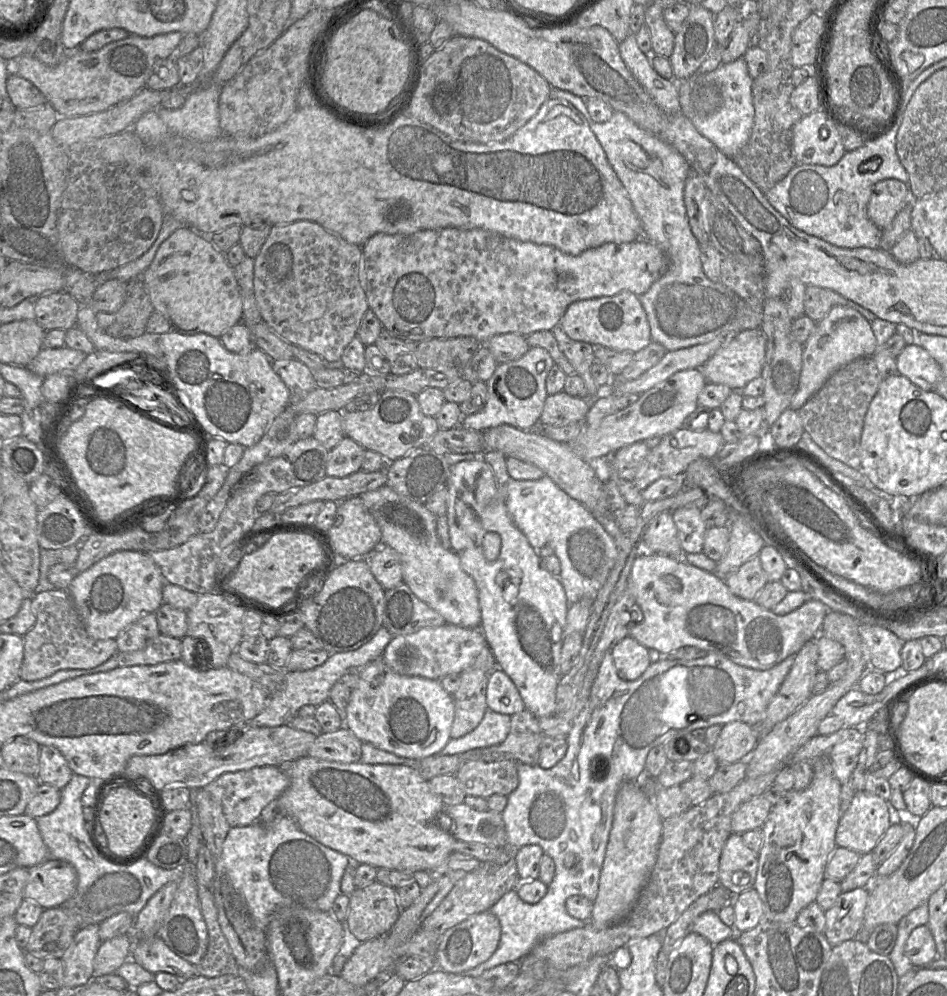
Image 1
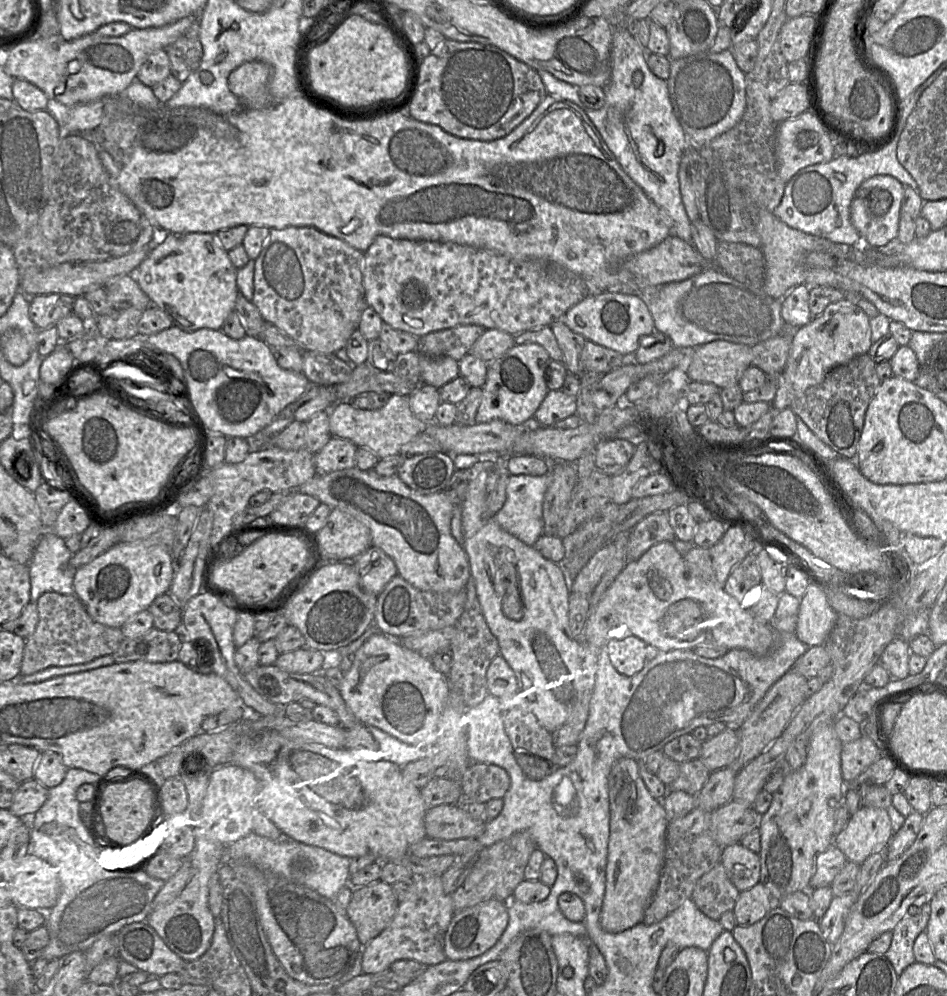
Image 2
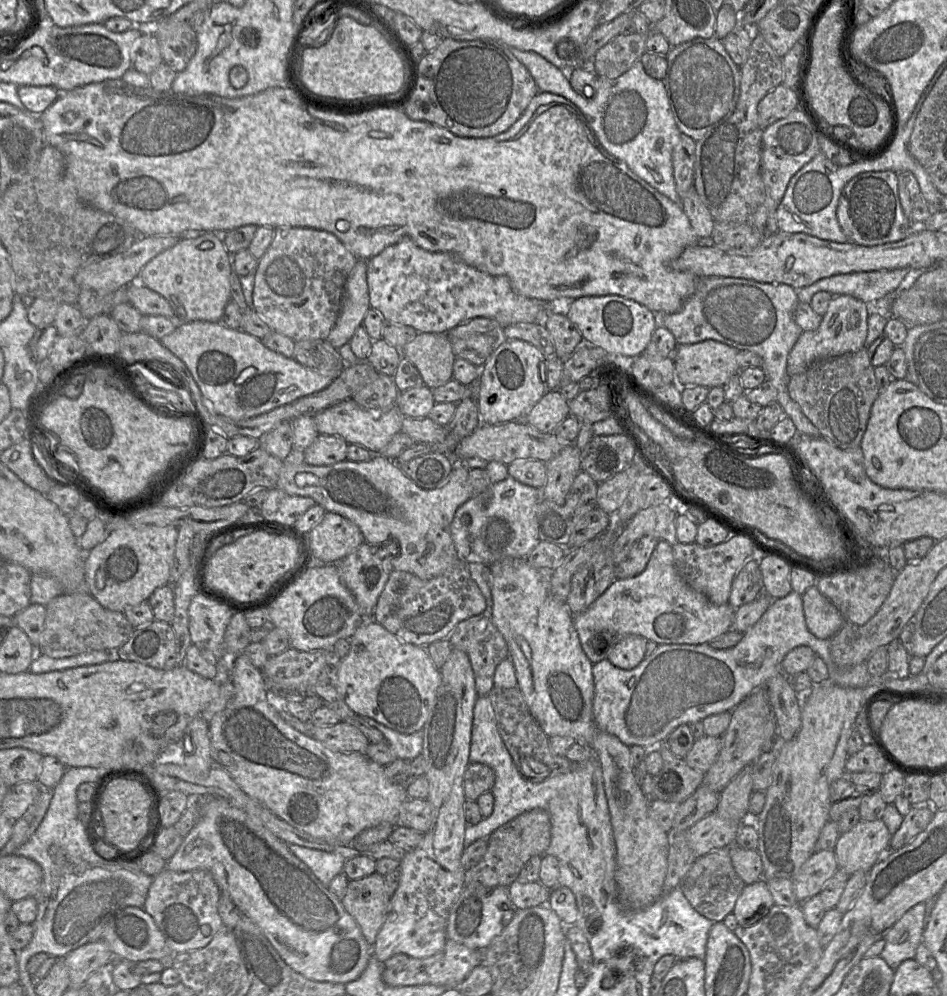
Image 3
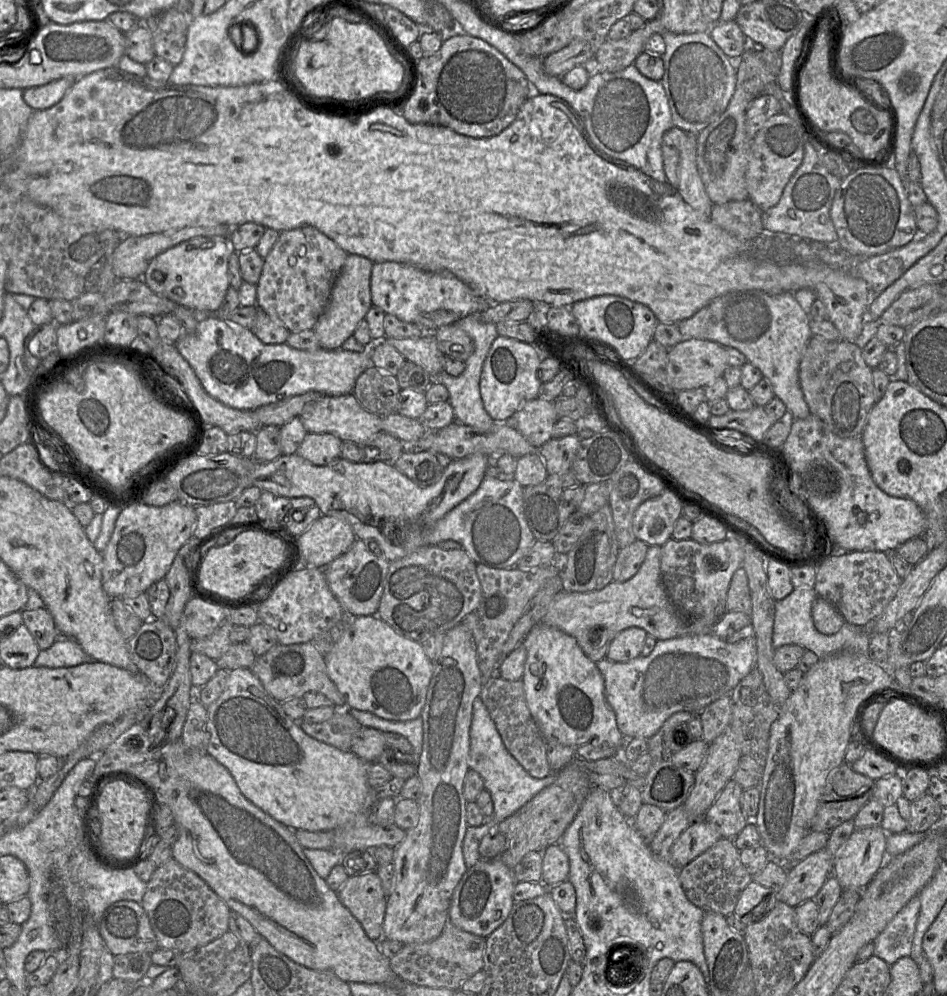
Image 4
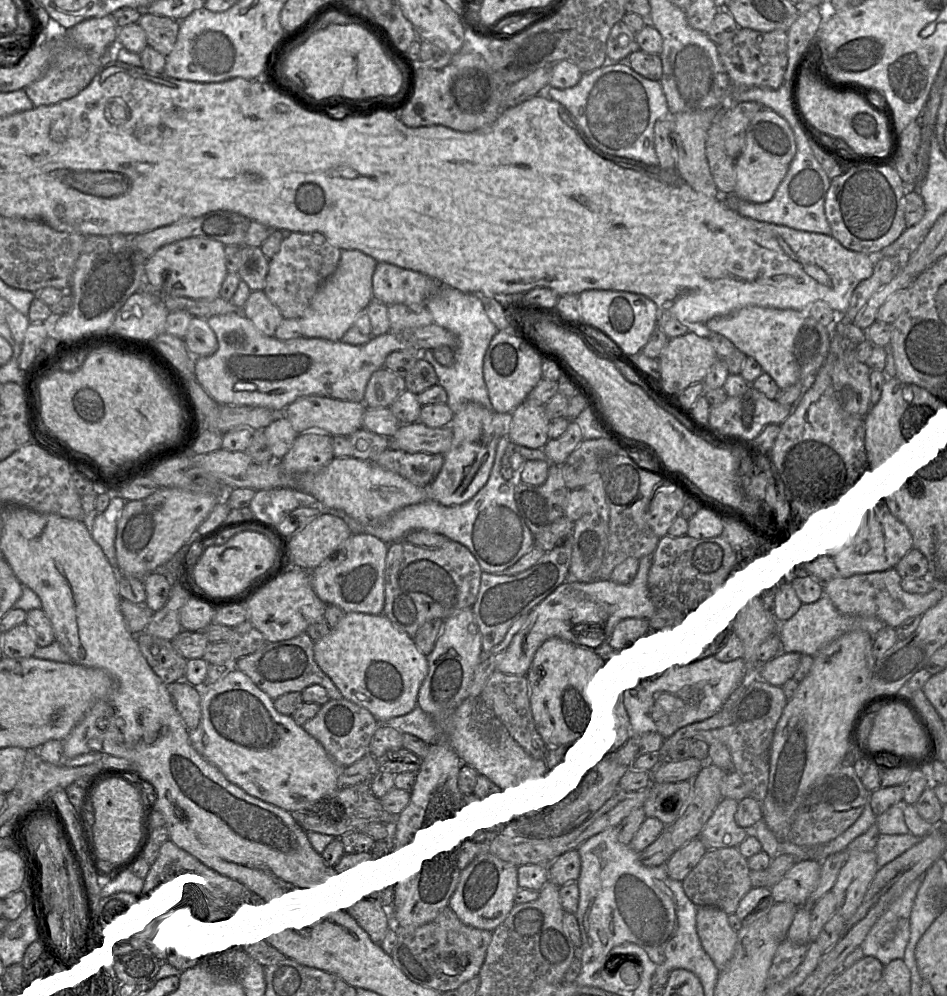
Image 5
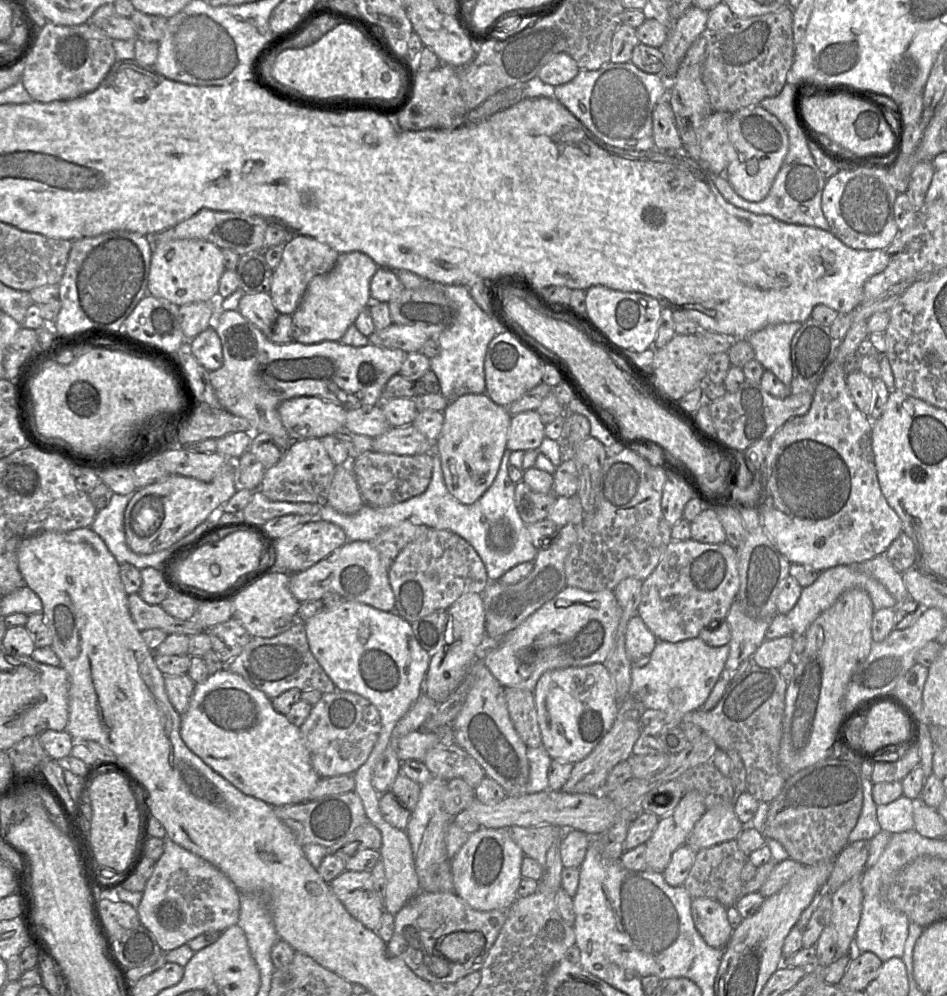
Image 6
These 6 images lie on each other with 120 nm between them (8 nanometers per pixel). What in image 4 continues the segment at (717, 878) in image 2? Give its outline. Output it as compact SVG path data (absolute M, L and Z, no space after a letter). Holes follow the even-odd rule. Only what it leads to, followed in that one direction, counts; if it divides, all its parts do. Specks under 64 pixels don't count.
M720 838L704 853L679 869L681 886L689 901L704 912L715 912L724 917L733 913L741 893L752 881L752 876L740 860L739 852L733 839Z

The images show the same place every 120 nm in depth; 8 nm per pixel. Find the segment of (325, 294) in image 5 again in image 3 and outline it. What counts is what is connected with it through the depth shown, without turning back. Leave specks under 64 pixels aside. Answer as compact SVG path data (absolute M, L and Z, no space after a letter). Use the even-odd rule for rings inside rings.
M357 259L345 284L339 317L327 341L337 350L349 343L356 329L363 324L369 309L367 260Z

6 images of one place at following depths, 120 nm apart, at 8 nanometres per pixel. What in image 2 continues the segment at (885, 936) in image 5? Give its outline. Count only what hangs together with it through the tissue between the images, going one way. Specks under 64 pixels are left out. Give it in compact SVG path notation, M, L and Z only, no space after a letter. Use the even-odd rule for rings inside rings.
M930 903L921 907L921 914L912 916L906 912L892 931L892 941L884 954L891 962L896 974L900 976L903 971L916 962L913 945L920 933L926 931L931 914Z

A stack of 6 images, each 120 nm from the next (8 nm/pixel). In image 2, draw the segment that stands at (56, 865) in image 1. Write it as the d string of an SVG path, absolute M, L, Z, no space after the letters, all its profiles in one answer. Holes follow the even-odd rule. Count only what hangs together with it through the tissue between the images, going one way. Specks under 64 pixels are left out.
M32 855L26 856L19 867L17 873L10 883L10 898L16 903L29 908L39 910L49 910L54 905L59 893L58 872L47 861Z

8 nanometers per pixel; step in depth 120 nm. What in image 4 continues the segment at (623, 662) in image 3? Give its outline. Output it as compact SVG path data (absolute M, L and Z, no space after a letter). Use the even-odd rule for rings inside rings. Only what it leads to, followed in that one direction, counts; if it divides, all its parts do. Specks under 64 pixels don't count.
M638 627L619 632L609 643L607 658L613 662L628 662L641 655L648 633Z

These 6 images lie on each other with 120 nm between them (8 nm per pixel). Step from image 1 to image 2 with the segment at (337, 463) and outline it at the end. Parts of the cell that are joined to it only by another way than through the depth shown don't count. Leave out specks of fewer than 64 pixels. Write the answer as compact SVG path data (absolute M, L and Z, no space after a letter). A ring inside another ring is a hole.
M331 437L329 442L315 455L318 473L331 473L356 467L357 446L339 437Z

